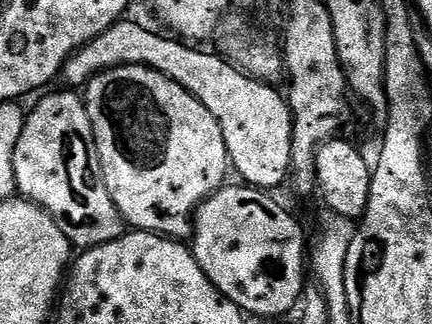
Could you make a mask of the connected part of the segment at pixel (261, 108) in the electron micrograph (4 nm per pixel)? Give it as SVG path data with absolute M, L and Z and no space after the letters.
M123 17L117 23L114 23L106 32L100 33L92 41L88 41L82 48L80 48L69 60L67 60L65 67L63 67L61 72L61 78L66 78L71 88L82 89L85 88L86 84L94 78L95 75L99 75L101 71L111 71L113 67L150 67L154 71L159 71L164 77L168 77L172 81L176 81L176 85L180 85L188 93L192 93L196 97L196 101L200 101L200 105L204 105L204 109L208 109L208 113L212 113L212 117L216 117L216 121L220 125L220 133L224 133L224 145L226 146L226 152L230 158L230 166L236 172L238 170L238 175L243 184L256 187L259 189L274 189L270 187L278 187L282 182L287 182L288 176L291 174L290 170L290 158L292 157L292 129L294 128L294 116L290 114L290 104L288 102L287 96L282 95L277 91L277 86L271 85L269 82L254 79L251 75L246 74L241 67L235 65L229 58L221 59L218 55L209 55L206 51L197 51L197 46L191 45L189 42L183 41L178 37L171 37L169 34L157 35L154 31L149 31L146 27L141 27L138 23L133 23L130 17Z

